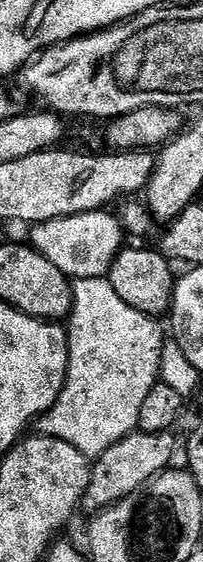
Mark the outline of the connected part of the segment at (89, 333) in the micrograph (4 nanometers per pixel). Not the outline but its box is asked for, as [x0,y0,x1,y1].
[36,277,164,460]

